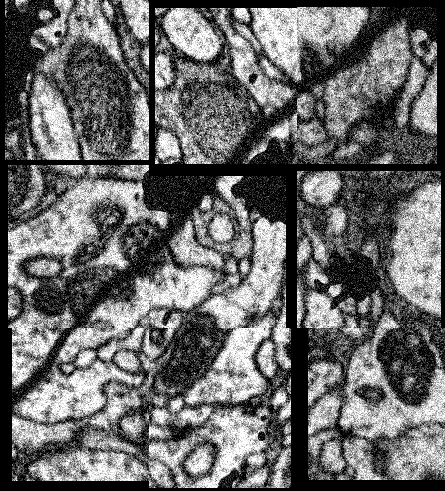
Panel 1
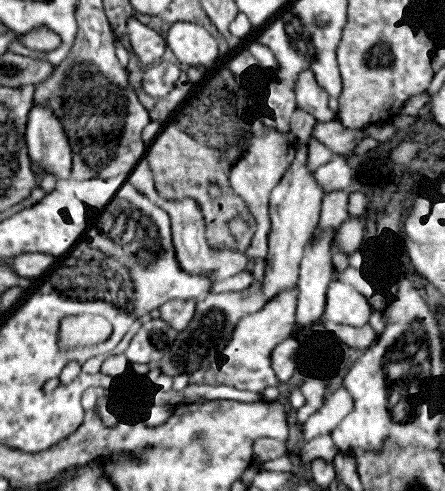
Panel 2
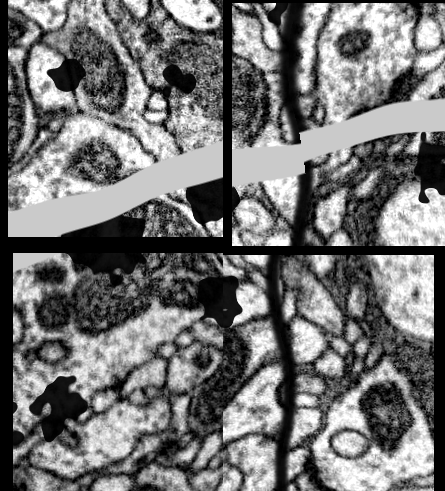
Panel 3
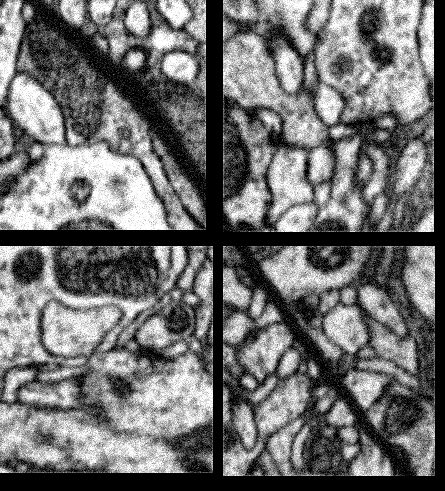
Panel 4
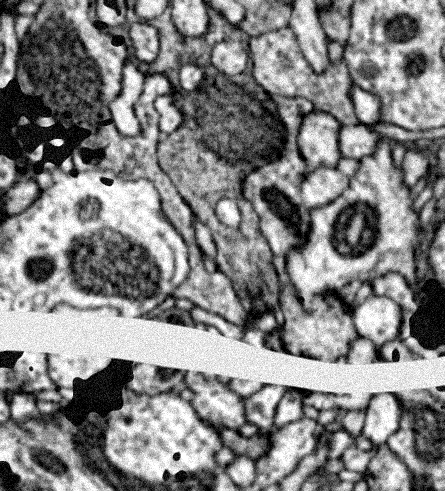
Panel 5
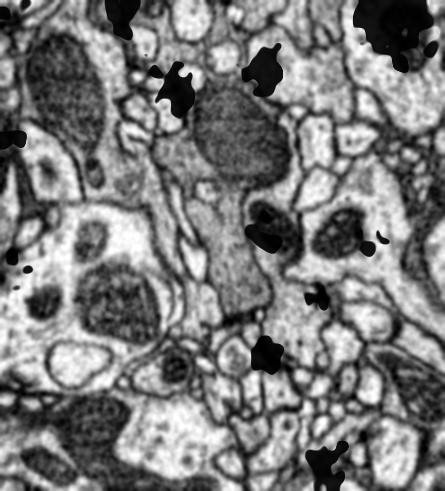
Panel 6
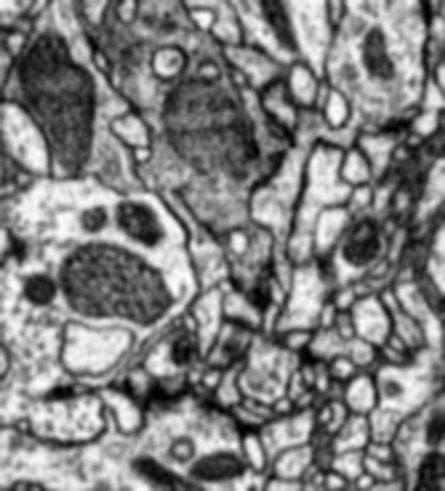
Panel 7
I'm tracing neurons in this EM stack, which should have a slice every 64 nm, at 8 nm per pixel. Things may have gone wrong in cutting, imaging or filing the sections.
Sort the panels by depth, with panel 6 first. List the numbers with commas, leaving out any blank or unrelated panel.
6, 5, 4, 7, 2, 1, 3

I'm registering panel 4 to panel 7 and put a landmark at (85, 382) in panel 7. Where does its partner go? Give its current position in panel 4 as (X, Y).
(70, 361)

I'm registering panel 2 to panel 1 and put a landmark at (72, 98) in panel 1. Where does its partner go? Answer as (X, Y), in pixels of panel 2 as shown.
(70, 115)

